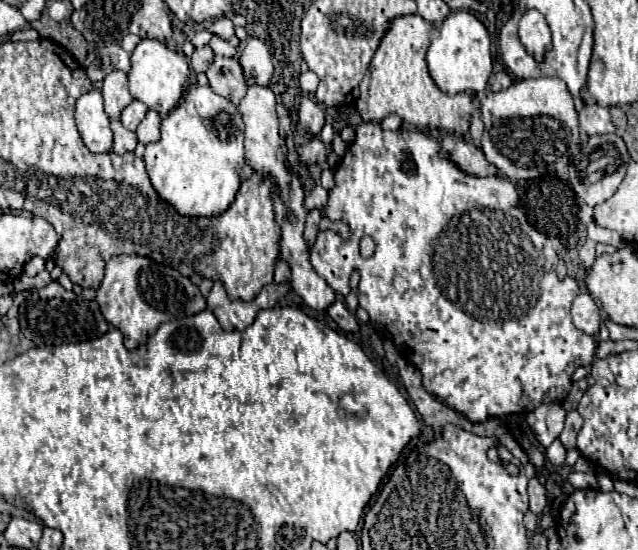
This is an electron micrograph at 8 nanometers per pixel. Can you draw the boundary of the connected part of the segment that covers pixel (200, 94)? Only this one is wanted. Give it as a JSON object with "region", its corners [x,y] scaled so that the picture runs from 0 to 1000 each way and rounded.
{"region":[[[299,155],[287,184],[252,220],[252,253],[227,264],[227,304],[246,355],[290,395],[340,395],[359,380],[375,347],[375,311],[384,300],[381,216],[371,195],[331,158]]]}

